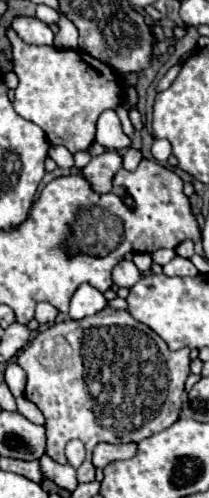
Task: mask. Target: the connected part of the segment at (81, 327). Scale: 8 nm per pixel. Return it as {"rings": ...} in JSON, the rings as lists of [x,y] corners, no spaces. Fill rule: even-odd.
{"rings":[[[106,306],[98,314],[84,318],[80,322],[66,320],[62,324],[50,326],[46,332],[40,332],[24,350],[18,352],[18,364],[24,368],[28,376],[26,398],[32,400],[46,416],[46,434],[48,434],[48,456],[58,464],[66,464],[64,446],[68,440],[82,440],[86,448],[86,460],[78,468],[78,482],[94,480],[92,466],[92,450],[98,442],[140,442],[164,428],[172,426],[178,420],[180,404],[184,396],[184,382],[190,376],[190,348],[182,348],[178,352],[168,350],[166,342],[142,322],[136,322],[128,310],[114,310]],[[46,338],[64,338],[72,348],[72,366],[62,370],[46,368],[40,360],[42,342]]]}

